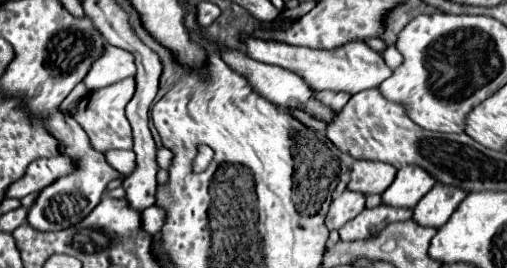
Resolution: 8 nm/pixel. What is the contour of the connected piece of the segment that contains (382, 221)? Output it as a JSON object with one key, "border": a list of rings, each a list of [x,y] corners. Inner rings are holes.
{"border":[[[378,205],[372,209],[364,209],[358,213],[358,217],[350,219],[346,225],[340,229],[340,239],[342,241],[356,241],[356,239],[368,239],[376,235],[382,227],[386,227],[392,221],[406,221],[414,213],[412,207],[390,207],[390,205]]]}

